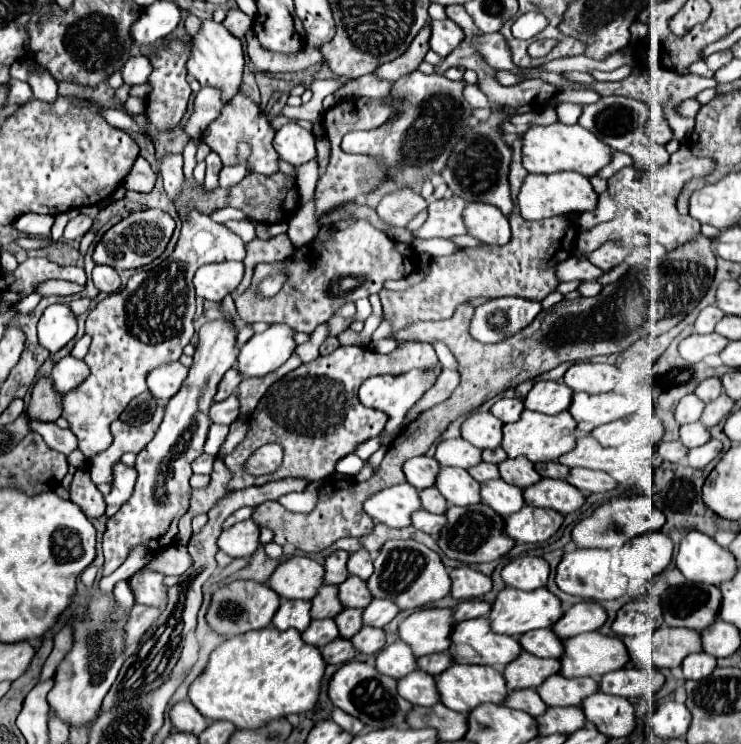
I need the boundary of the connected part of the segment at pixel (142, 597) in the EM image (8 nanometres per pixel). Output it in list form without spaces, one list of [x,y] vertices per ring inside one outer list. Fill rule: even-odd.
[[[138,572],[130,578],[132,592],[136,596],[138,604],[162,608],[166,606],[168,598],[168,588],[162,584],[164,576],[158,572]]]

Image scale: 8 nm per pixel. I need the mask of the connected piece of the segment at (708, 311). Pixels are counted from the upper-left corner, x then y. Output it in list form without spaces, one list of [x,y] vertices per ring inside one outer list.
[[[708,306],[704,308],[698,318],[696,318],[696,324],[694,324],[694,330],[698,334],[710,334],[714,332],[714,326],[716,322],[720,322],[724,318],[724,312],[718,308],[718,306]]]

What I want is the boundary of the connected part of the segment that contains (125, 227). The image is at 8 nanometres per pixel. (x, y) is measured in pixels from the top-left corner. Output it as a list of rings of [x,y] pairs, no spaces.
[[[148,208],[148,210],[142,210],[142,212],[134,212],[128,218],[114,224],[102,236],[102,240],[96,244],[92,258],[94,258],[96,264],[106,264],[106,266],[112,266],[116,270],[142,268],[142,266],[150,264],[152,260],[156,260],[166,250],[166,244],[168,244],[172,232],[174,232],[174,226],[176,226],[174,218],[164,210]]]

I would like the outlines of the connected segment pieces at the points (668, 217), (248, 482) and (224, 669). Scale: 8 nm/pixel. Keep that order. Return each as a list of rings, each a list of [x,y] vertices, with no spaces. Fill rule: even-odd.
[[[680,146],[680,150],[670,156],[670,162],[654,174],[636,170],[632,166],[620,170],[618,174],[614,174],[614,178],[608,180],[608,192],[618,202],[620,214],[610,222],[604,222],[604,224],[594,226],[592,230],[580,232],[576,240],[576,254],[588,256],[590,252],[594,252],[598,246],[602,246],[608,240],[626,240],[626,238],[632,238],[634,234],[646,234],[652,240],[660,242],[666,250],[684,246],[686,242],[690,242],[694,236],[700,234],[700,222],[690,216],[678,214],[676,200],[686,182],[700,176],[708,176],[714,170],[716,170],[716,162],[712,158],[696,158],[688,150],[688,146]]]
[[[406,342],[398,350],[390,354],[378,354],[374,350],[362,346],[338,346],[330,356],[318,356],[316,360],[302,364],[292,370],[276,384],[268,388],[268,392],[258,402],[256,410],[250,416],[250,432],[246,438],[234,448],[232,454],[224,456],[224,464],[232,472],[230,490],[242,490],[248,486],[262,486],[272,480],[282,478],[298,478],[294,456],[322,454],[326,458],[326,470],[318,470],[318,474],[306,474],[308,480],[324,480],[334,474],[336,462],[350,454],[358,444],[368,438],[382,434],[386,424],[386,414],[374,408],[364,408],[358,402],[358,388],[368,378],[368,374],[406,374],[412,368],[436,368],[438,358],[428,342]],[[278,442],[284,448],[282,464],[276,472],[266,476],[252,476],[244,470],[248,456],[264,444]]]
[[[270,626],[254,632],[244,632],[228,638],[210,654],[204,672],[190,686],[190,702],[200,710],[200,714],[210,720],[228,720],[234,722],[238,728],[266,726],[266,722],[284,718],[288,714],[302,714],[312,710],[320,696],[324,668],[326,664],[320,650],[302,642],[300,632],[294,628],[280,632],[278,628]]]

